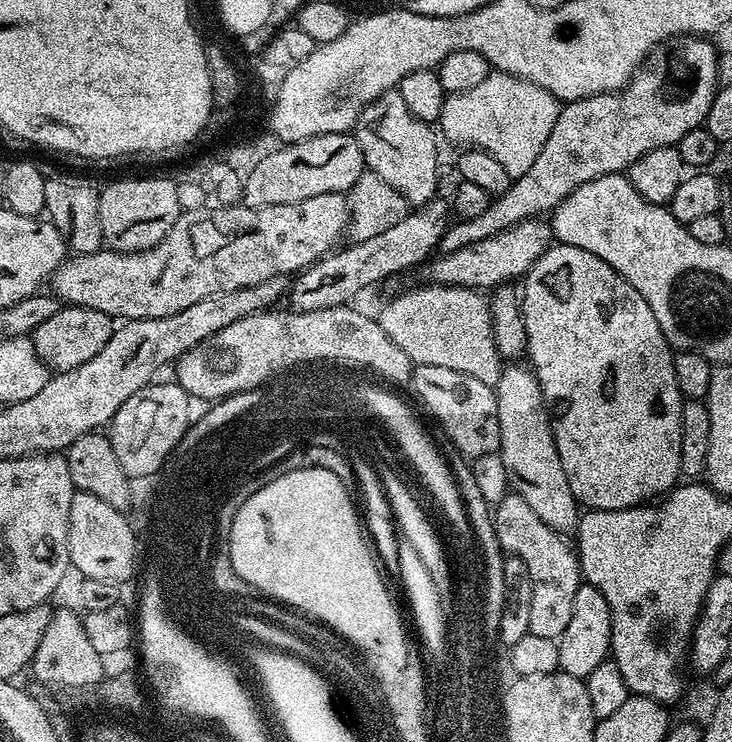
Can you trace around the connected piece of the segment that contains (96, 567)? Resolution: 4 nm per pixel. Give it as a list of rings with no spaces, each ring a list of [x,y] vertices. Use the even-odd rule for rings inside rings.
[[[73,491],[70,502],[70,518],[68,519],[68,558],[73,569],[80,571],[81,577],[89,576],[99,580],[115,580],[117,582],[128,582],[137,575],[137,538],[132,532],[129,517],[123,512],[114,510],[107,502],[102,502],[89,492]]]

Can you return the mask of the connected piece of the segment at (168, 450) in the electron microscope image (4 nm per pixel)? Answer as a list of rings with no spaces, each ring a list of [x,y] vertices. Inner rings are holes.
[[[150,382],[144,388],[140,388],[137,392],[132,393],[130,398],[126,398],[122,402],[122,406],[116,409],[110,421],[110,439],[114,446],[114,454],[118,457],[118,463],[122,465],[122,470],[129,478],[136,476],[152,476],[176,451],[176,447],[180,445],[190,425],[193,423],[192,416],[193,401],[190,399],[188,392],[183,386],[177,382],[171,384],[156,384]]]

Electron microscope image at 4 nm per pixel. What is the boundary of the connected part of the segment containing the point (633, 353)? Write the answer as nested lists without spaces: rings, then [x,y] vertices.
[[[553,243],[532,264],[532,269],[523,277],[522,311],[526,326],[526,356],[530,367],[536,374],[536,380],[544,395],[544,406],[548,409],[554,442],[558,446],[558,458],[562,458],[562,470],[566,470],[566,482],[570,482],[570,490],[577,501],[585,509],[614,510],[619,508],[635,508],[645,503],[647,496],[656,496],[659,492],[667,493],[681,479],[680,443],[682,442],[682,410],[684,400],[678,386],[678,378],[674,378],[674,349],[662,334],[662,326],[658,326],[658,318],[654,318],[654,310],[646,306],[646,298],[623,280],[602,258],[590,254],[586,250],[578,250],[578,246],[566,246]]]

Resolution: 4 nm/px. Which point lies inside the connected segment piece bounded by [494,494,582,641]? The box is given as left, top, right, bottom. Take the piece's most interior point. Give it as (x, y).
(518, 529)

